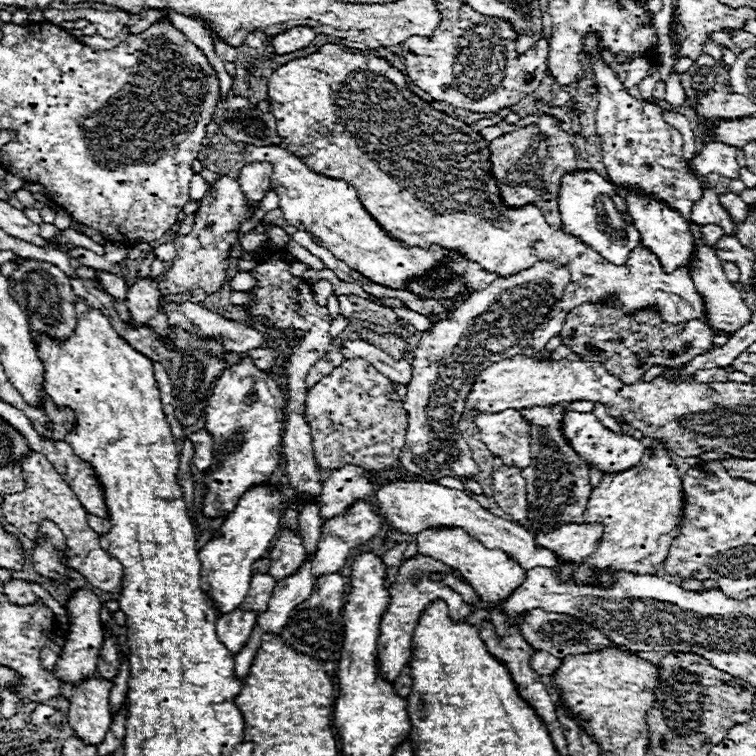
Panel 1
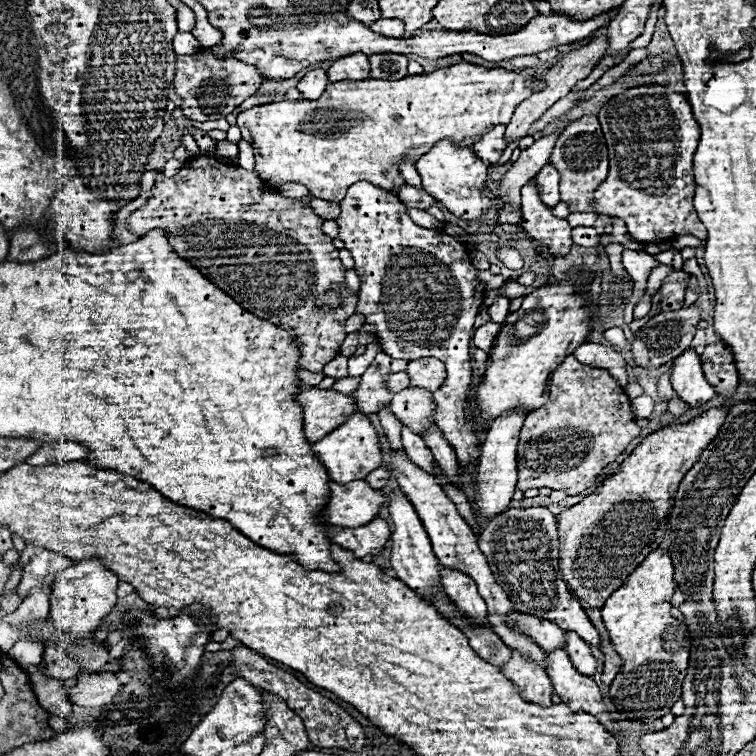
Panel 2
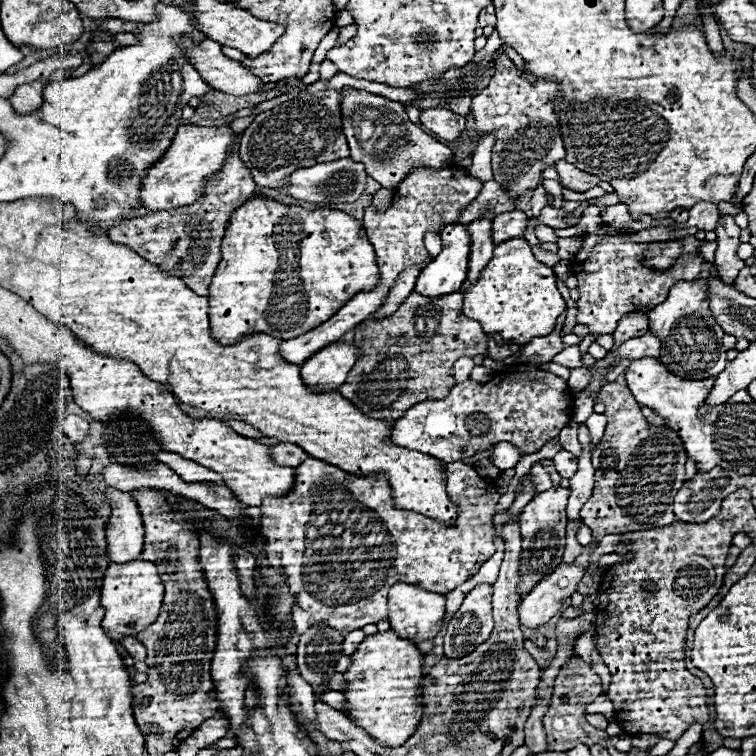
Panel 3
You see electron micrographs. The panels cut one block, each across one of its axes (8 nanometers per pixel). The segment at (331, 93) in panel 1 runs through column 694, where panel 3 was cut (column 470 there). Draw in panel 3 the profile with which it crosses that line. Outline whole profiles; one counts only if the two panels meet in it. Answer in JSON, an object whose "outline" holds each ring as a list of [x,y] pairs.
{"outline":[[[512,238],[496,246],[494,258],[482,270],[478,282],[464,294],[462,312],[478,320],[486,334],[498,343],[502,339],[514,344],[528,344],[536,336],[548,336],[556,318],[566,310],[566,302],[558,292],[554,270],[534,258],[524,238]]]}

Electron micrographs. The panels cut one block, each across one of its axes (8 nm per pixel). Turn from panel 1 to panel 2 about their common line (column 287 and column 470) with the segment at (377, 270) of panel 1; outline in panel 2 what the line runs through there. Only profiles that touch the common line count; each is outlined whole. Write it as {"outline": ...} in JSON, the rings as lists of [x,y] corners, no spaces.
{"outline":[[[442,140],[430,148],[430,152],[422,154],[416,160],[416,170],[422,178],[422,188],[442,202],[454,216],[464,216],[464,220],[492,220],[494,208],[492,198],[482,194],[486,186],[488,166],[468,148],[450,140]]]}

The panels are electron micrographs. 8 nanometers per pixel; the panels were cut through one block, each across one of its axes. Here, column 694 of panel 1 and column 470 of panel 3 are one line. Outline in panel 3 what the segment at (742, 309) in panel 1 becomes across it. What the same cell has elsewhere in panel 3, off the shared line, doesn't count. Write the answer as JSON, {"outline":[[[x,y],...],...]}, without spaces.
{"outline":[[[484,216],[480,220],[474,220],[468,224],[470,230],[470,266],[468,266],[468,278],[464,282],[464,286],[460,288],[460,294],[466,292],[466,288],[470,288],[476,280],[478,274],[482,272],[482,266],[486,266],[486,262],[490,262],[492,252],[494,252],[494,242],[492,242],[492,218]]]}

